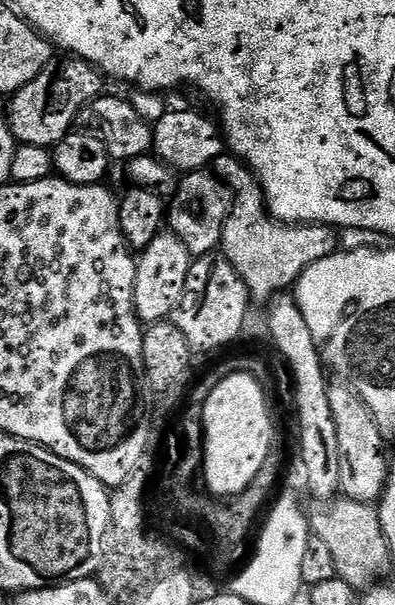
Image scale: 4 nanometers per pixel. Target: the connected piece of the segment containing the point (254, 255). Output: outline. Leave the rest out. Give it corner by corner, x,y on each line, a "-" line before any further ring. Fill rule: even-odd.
224,152
217,156
213,173
231,189
232,197
231,211
223,225
221,253
229,260
237,276
241,276
252,299
270,300
276,294
290,291
309,264
340,249
341,243
335,239
336,231
330,226
288,224
271,217
259,181
236,154

